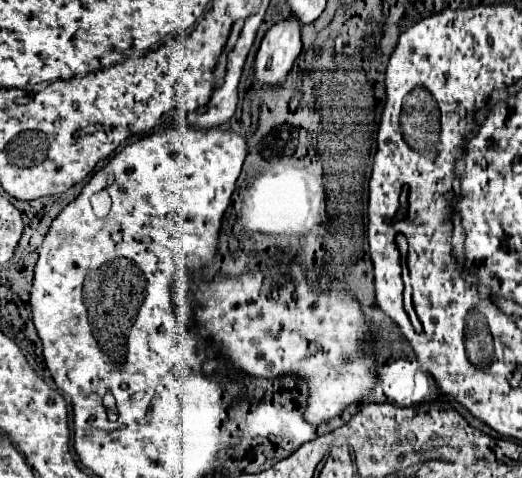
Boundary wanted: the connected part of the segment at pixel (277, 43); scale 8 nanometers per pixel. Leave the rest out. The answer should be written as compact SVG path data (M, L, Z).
M293 16L269 28L255 58L253 74L259 82L275 88L287 78L297 54L301 54L301 22Z

